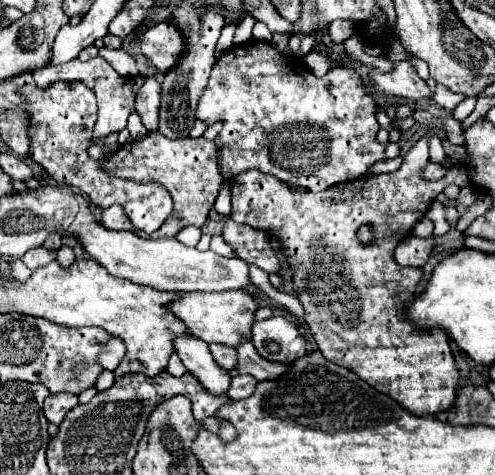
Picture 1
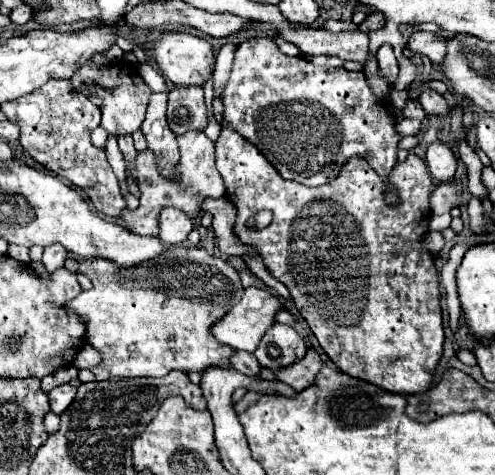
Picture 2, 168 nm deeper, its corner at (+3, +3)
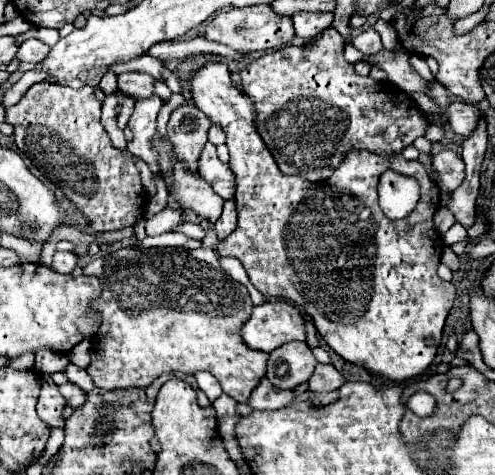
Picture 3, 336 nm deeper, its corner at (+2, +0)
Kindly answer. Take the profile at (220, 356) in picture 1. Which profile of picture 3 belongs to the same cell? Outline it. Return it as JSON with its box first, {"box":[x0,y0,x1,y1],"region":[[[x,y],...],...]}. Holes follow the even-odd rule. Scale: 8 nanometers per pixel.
{"box":[248,378,294,410],"region":[[[266,378],[260,380],[260,384],[254,388],[254,392],[248,398],[248,404],[254,410],[280,410],[286,408],[294,400],[294,392],[274,388]]]}

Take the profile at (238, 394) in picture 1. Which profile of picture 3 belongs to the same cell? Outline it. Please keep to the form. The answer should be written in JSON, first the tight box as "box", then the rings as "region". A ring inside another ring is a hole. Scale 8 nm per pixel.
{"box":[84,248,268,402],"region":[[[122,248],[114,254],[102,254],[98,258],[94,258],[90,264],[86,264],[84,268],[84,274],[86,276],[96,276],[100,282],[102,282],[102,296],[96,298],[96,308],[98,312],[102,314],[104,322],[102,322],[102,330],[96,334],[94,342],[92,342],[92,348],[90,348],[90,354],[92,354],[92,362],[88,366],[88,374],[94,378],[94,384],[98,388],[104,388],[104,390],[116,390],[116,388],[148,388],[160,374],[164,372],[184,372],[184,374],[194,374],[198,370],[208,370],[210,374],[214,374],[224,390],[224,394],[232,396],[236,402],[246,402],[250,392],[258,386],[258,380],[262,380],[262,376],[266,374],[266,360],[268,360],[268,354],[266,352],[258,352],[258,350],[252,350],[246,346],[246,342],[242,340],[240,336],[240,330],[242,330],[242,324],[250,318],[250,312],[252,312],[252,302],[250,302],[250,296],[248,296],[248,290],[238,284],[236,280],[232,280],[220,266],[218,262],[218,254],[212,250],[212,248],[198,248],[198,250],[186,250],[186,248]]]}

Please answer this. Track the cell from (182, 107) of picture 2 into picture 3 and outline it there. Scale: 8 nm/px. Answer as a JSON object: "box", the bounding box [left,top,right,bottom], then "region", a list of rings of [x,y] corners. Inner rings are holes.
{"box":[168,104,210,174],"region":[[[194,104],[176,108],[168,122],[168,136],[174,144],[178,160],[194,174],[198,174],[198,156],[208,142],[210,118]]]}

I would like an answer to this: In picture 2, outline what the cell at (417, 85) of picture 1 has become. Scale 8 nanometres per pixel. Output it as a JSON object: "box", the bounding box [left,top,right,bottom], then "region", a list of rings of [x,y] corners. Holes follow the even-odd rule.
{"box":[419,89,451,115],"region":[[[425,89],[421,95],[419,95],[419,103],[423,105],[423,109],[427,113],[433,113],[433,115],[445,115],[451,107],[447,105],[447,101],[443,97],[439,97],[437,91],[433,89]]]}

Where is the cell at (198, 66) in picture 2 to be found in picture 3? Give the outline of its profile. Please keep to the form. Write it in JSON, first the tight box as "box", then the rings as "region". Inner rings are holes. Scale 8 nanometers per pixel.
{"box":[190,64,456,382],"region":[[[206,64],[190,82],[194,104],[206,112],[212,124],[226,132],[230,168],[236,176],[234,200],[238,208],[238,226],[228,238],[218,242],[218,254],[238,258],[250,282],[264,296],[288,298],[296,306],[302,306],[304,312],[312,316],[324,342],[344,360],[398,382],[424,372],[436,356],[442,328],[456,296],[454,284],[440,280],[436,274],[444,240],[434,228],[432,214],[440,206],[440,188],[428,176],[426,168],[418,160],[406,160],[402,154],[380,156],[368,150],[352,150],[326,182],[286,176],[280,172],[256,130],[254,102],[234,86],[226,64]],[[384,170],[400,170],[400,174],[410,174],[420,182],[422,198],[404,220],[386,218],[378,206],[376,184]]]}

